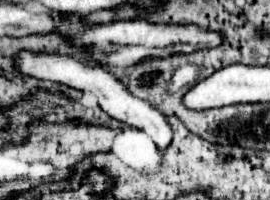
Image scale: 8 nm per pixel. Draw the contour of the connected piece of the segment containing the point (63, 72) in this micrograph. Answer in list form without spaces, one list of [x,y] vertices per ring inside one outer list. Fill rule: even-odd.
[[[21,52],[19,58],[17,58],[17,70],[21,70],[23,74],[29,74],[33,78],[39,78],[39,80],[51,80],[51,82],[61,82],[65,86],[71,86],[71,88],[77,88],[77,90],[83,90],[83,92],[93,92],[97,96],[97,102],[99,106],[115,120],[127,124],[127,126],[133,126],[133,128],[139,128],[143,132],[147,132],[151,136],[151,140],[161,148],[165,150],[171,140],[173,140],[173,130],[169,126],[169,122],[165,120],[165,116],[149,106],[147,102],[131,96],[125,86],[115,78],[111,76],[107,70],[103,68],[97,68],[97,66],[89,66],[89,64],[83,64],[83,62],[77,62],[75,58],[71,56],[59,56],[59,54],[35,54],[35,52]]]

